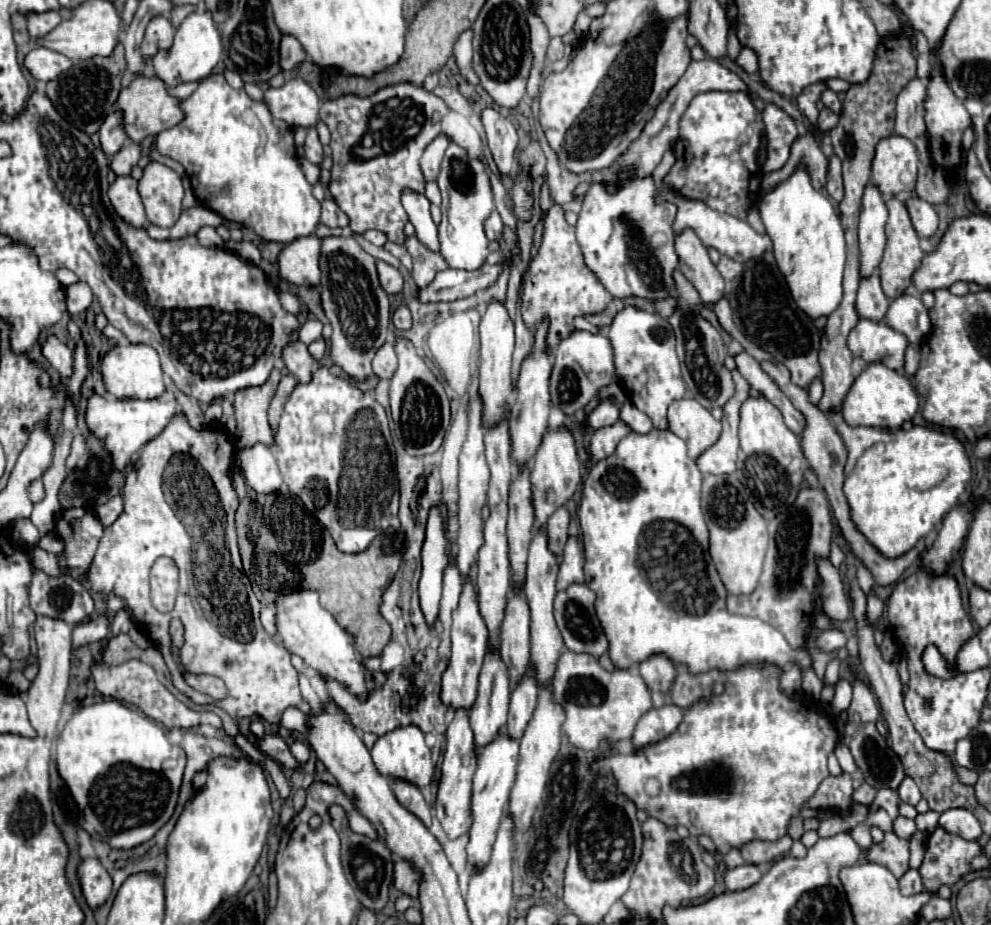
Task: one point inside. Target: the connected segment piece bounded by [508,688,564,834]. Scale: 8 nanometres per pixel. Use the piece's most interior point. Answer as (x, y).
(541, 741)

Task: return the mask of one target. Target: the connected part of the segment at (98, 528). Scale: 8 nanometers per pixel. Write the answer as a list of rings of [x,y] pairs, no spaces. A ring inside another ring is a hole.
[[[72,508],[62,512],[62,540],[66,544],[60,562],[70,568],[70,576],[86,582],[86,574],[98,542],[102,538],[102,524],[86,508]]]

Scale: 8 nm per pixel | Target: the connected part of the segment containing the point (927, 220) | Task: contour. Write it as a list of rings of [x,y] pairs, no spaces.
[[[918,198],[906,200],[906,206],[908,206],[910,218],[912,218],[912,224],[914,224],[918,236],[920,238],[934,236],[934,232],[938,228],[938,214],[936,214],[934,206],[924,200],[918,200]]]

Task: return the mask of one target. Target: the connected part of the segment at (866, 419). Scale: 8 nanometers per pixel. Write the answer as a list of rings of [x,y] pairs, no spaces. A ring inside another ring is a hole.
[[[872,362],[866,366],[866,370],[856,378],[848,396],[842,402],[842,416],[850,426],[900,428],[902,422],[912,420],[916,412],[918,412],[918,394],[910,384],[910,380],[904,374],[898,374],[880,362]]]

